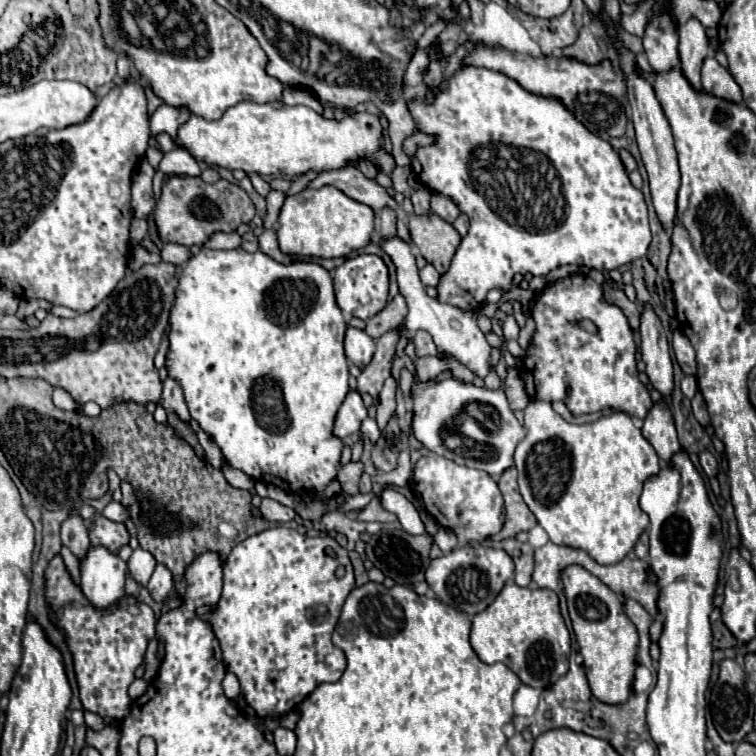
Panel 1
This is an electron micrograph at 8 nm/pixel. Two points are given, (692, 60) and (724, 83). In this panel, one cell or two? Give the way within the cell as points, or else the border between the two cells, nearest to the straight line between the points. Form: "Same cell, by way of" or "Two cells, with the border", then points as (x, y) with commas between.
Two cells, with the border (702, 89), (701, 69), (704, 60), (711, 53)

